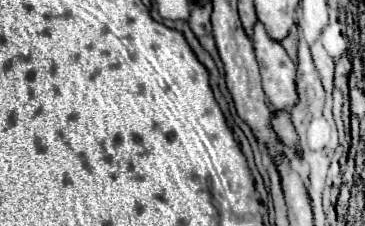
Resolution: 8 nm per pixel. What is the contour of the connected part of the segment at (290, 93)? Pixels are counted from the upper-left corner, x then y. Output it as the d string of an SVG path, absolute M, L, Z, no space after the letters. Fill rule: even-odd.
M256 21L252 31L254 31L252 43L254 43L256 59L260 65L260 73L262 73L262 87L270 99L272 109L278 111L278 109L284 109L296 103L296 85L294 85L296 65L294 61L286 55L284 47L266 33L260 21Z

